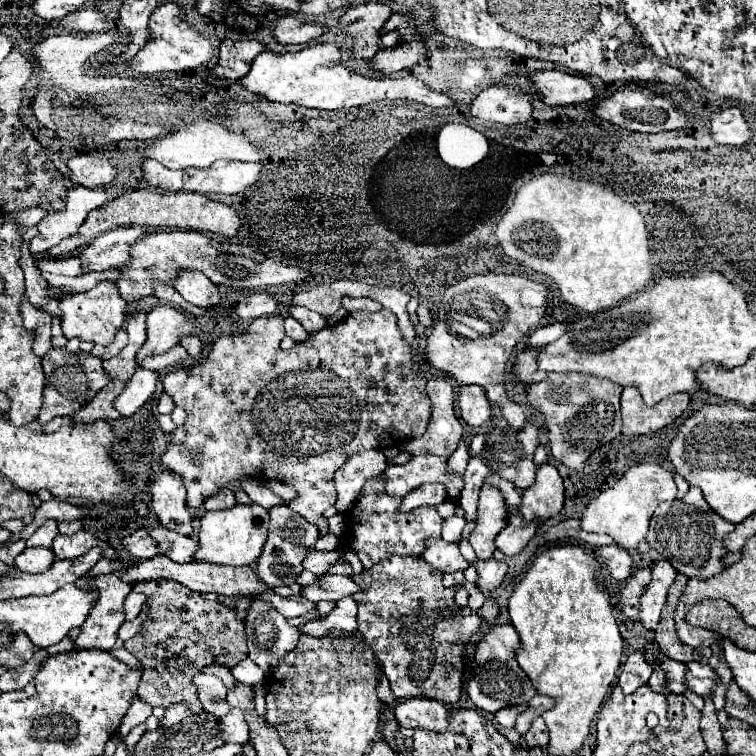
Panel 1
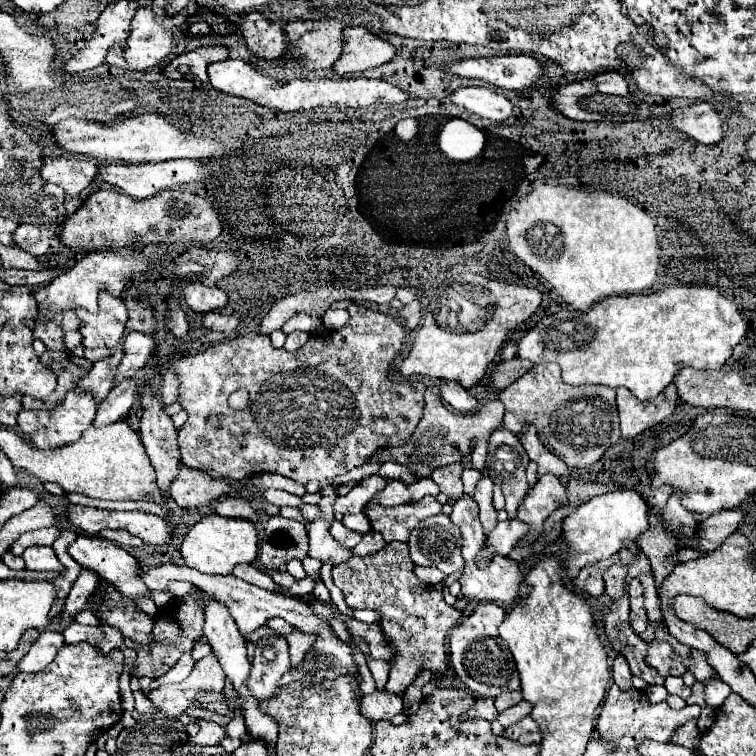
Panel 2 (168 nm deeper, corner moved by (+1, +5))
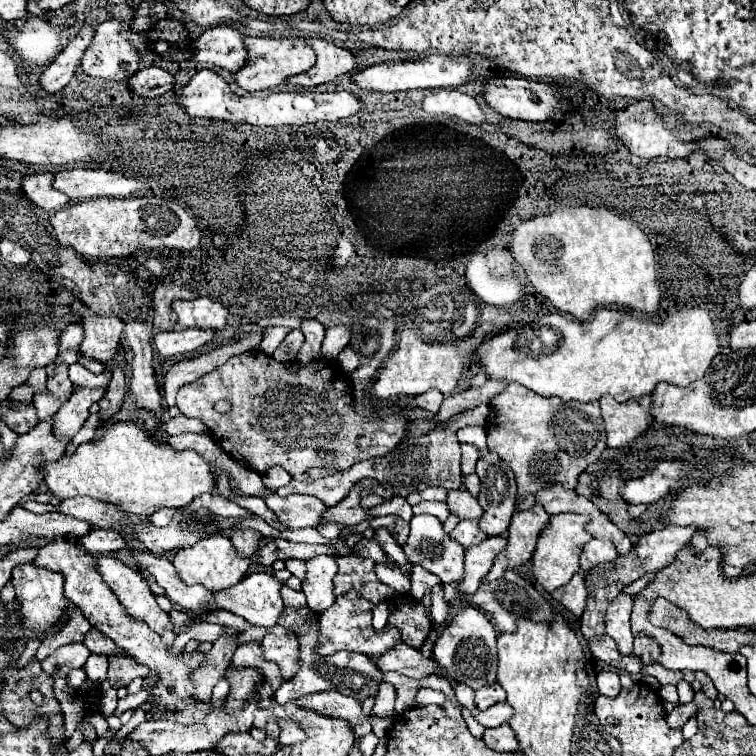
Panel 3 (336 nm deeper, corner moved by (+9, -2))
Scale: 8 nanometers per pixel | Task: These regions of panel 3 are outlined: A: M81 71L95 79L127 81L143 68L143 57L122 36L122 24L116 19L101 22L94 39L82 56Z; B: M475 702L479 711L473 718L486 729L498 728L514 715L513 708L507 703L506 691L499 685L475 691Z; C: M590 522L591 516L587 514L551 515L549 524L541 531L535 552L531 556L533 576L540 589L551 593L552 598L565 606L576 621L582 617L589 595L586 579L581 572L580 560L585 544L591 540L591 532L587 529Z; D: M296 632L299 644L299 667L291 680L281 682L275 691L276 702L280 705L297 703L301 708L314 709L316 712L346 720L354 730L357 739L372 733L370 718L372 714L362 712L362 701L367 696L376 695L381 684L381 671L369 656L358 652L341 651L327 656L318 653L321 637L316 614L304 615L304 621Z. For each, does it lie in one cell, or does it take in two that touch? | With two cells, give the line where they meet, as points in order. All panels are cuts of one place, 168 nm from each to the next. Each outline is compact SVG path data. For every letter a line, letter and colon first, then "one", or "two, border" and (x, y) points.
A: one
B: two, border (506, 701), (494, 703), (479, 711)
C: two, border (580, 572), (577, 572), (565, 584), (556, 588), (551, 593)
D: two, border (296, 702), (304, 695), (327, 689), (334, 689), (344, 694), (355, 696), (361, 702)

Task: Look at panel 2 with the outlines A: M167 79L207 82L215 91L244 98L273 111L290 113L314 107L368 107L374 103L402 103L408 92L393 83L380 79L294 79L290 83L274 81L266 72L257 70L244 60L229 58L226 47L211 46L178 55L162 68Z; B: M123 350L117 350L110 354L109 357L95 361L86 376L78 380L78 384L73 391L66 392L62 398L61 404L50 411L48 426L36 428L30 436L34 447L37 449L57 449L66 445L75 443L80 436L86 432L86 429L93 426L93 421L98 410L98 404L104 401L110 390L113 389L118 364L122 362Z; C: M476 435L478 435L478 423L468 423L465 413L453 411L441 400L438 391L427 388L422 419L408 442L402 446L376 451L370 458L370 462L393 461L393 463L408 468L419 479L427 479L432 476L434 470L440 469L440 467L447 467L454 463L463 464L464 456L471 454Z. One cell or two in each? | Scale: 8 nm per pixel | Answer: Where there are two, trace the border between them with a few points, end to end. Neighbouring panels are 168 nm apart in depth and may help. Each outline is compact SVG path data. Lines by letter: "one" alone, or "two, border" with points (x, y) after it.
A: two, border (228, 58), (214, 61), (206, 68), (207, 81)
B: two, border (75, 390), (87, 390), (97, 404)
C: one

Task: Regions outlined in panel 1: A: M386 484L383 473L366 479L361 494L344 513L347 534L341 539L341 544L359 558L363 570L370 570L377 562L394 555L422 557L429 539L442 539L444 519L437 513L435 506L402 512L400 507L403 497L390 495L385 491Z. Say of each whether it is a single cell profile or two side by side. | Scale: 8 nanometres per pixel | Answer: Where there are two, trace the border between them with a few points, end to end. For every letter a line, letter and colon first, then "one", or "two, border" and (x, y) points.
A: one

